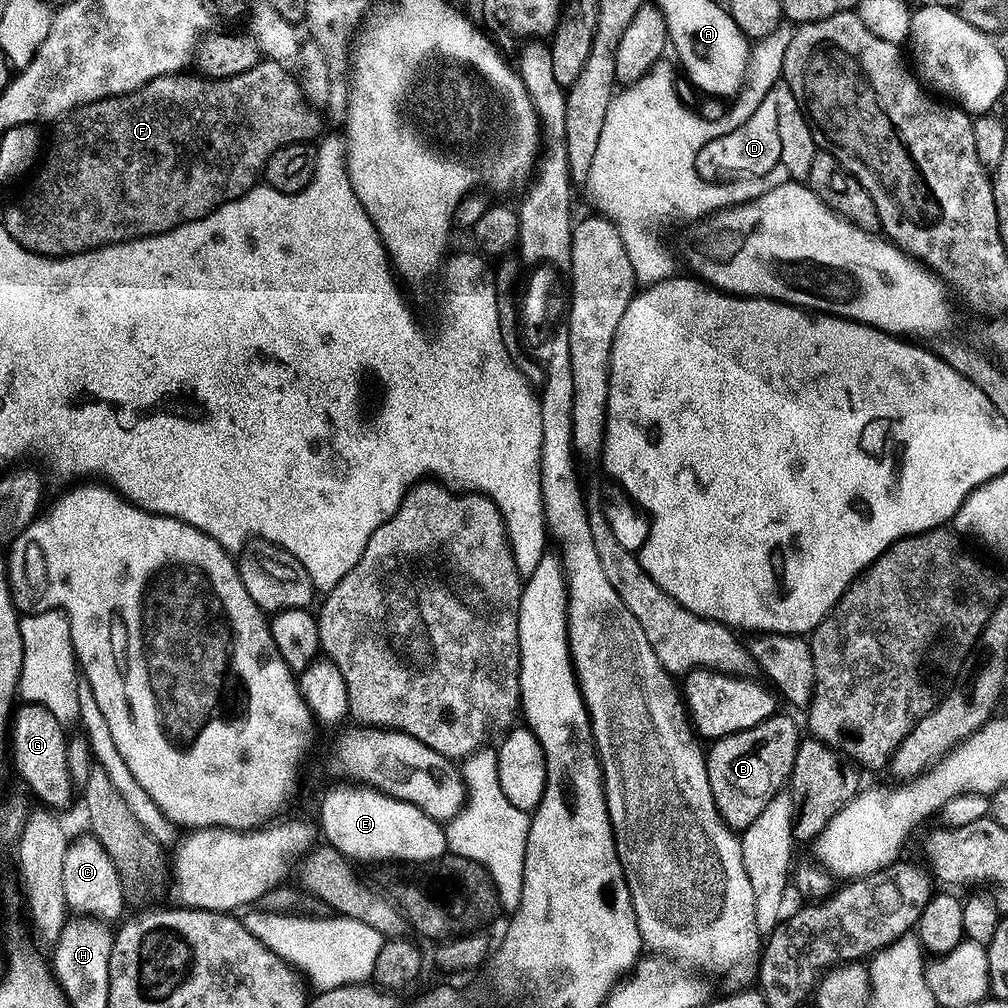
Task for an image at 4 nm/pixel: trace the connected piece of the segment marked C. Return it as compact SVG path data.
M83 834L69 843L66 858L62 858L62 894L64 903L73 913L100 922L116 922L124 908L124 884L122 873L105 850L103 842L91 834Z

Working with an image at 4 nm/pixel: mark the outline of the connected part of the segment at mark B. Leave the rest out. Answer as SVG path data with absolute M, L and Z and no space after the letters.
M774 714L758 726L747 728L711 741L704 765L712 791L712 801L725 824L733 830L746 829L762 810L766 809L777 792L785 787L792 774L794 754L798 750L802 733L788 716Z

